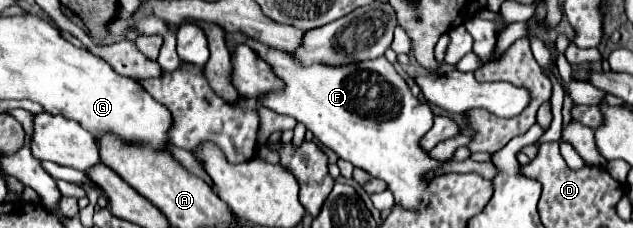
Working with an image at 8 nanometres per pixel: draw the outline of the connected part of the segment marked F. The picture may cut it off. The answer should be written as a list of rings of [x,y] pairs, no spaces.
[[[243,32],[225,34],[225,40],[229,52],[233,52],[237,44],[247,44],[253,48],[253,52],[269,62],[273,74],[283,80],[285,86],[281,90],[265,92],[261,96],[261,106],[299,120],[339,158],[349,160],[353,166],[365,170],[373,178],[383,180],[387,190],[393,192],[395,204],[401,204],[403,208],[421,208],[427,188],[423,174],[443,164],[431,160],[429,154],[419,146],[421,136],[433,126],[433,112],[427,104],[413,98],[409,86],[385,56],[339,68],[329,68],[327,64],[311,64],[303,68],[293,54],[267,46],[255,38],[247,38]]]

